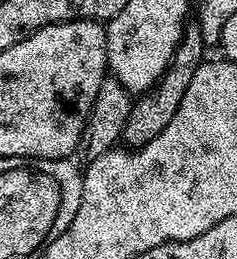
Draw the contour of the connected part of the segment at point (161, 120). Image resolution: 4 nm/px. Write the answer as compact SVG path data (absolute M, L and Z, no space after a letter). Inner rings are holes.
M198 26L184 27L179 48L173 54L171 65L164 70L163 77L150 92L140 95L134 101L131 117L128 118L123 131L123 140L131 143L128 145L132 149L142 148L150 140L157 138L157 134L161 134L161 130L165 130L169 122L173 122L173 114L177 114L177 106L181 106L181 98L185 98L185 90L189 90L189 82L193 82L193 74L197 74L199 65L204 59L203 51L205 51L205 45L200 28Z

